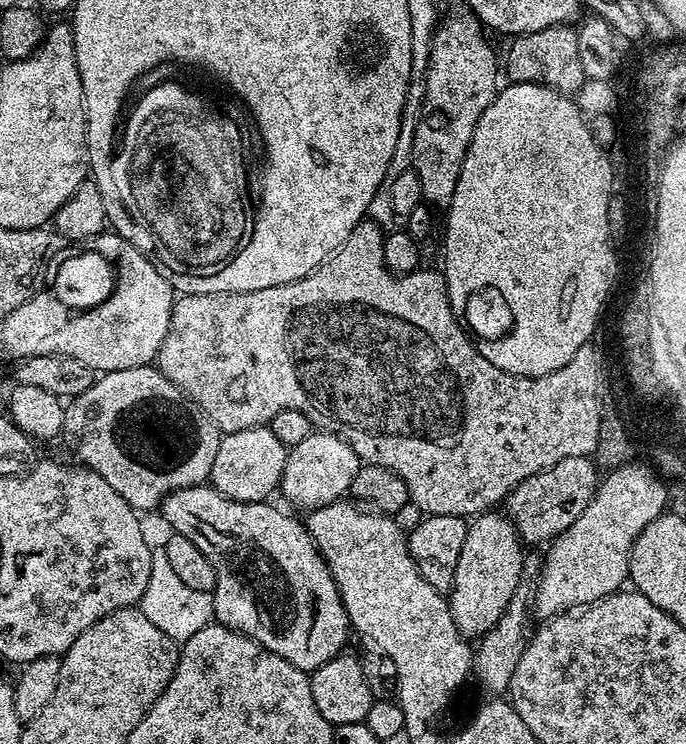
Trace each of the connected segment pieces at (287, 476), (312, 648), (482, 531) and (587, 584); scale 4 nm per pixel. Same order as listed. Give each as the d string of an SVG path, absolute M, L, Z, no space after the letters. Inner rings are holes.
M314 430L302 442L288 448L286 466L282 470L279 491L292 504L301 504L304 510L333 504L351 489L354 474L362 466L362 461L346 441L327 430Z
M195 484L192 488L179 488L177 492L168 493L162 501L163 508L165 518L172 523L171 531L175 535L190 538L190 542L194 542L194 546L198 546L198 550L202 550L202 554L206 554L206 558L210 558L210 562L214 566L216 588L212 591L212 611L219 623L224 624L227 628L234 629L236 632L241 632L244 636L249 636L252 640L259 642L266 650L286 658L286 662L290 662L296 668L301 668L309 674L318 666L322 666L322 662L328 662L330 658L341 655L345 651L344 643L348 640L350 625L348 623L348 615L344 609L344 603L340 597L340 591L330 574L327 562L324 561L323 554L317 550L316 543L313 542L311 534L309 534L307 527L301 521L299 524L294 517L287 516L284 512L279 512L272 505L272 502L251 504L241 500L231 500L223 496L221 492L216 491L215 488L204 484Z
M496 510L482 512L468 524L466 542L462 542L462 554L458 554L454 570L454 582L446 593L454 626L465 638L479 638L495 626L524 576L526 552L520 535L507 515L498 513Z
M624 462L620 470L610 473L607 484L596 490L586 510L582 510L582 514L571 526L551 541L552 549L549 550L548 557L543 557L539 577L534 584L534 608L537 613L541 612L541 617L551 618L594 604L625 587L628 568L618 566L628 566L630 554L626 554L626 548L632 548L628 545L628 538L637 539L638 534L642 534L642 530L646 530L646 526L654 522L654 518L665 515L667 508L664 507L668 504L668 488L663 484L664 480L655 472L656 477L651 472L653 469L645 464Z

